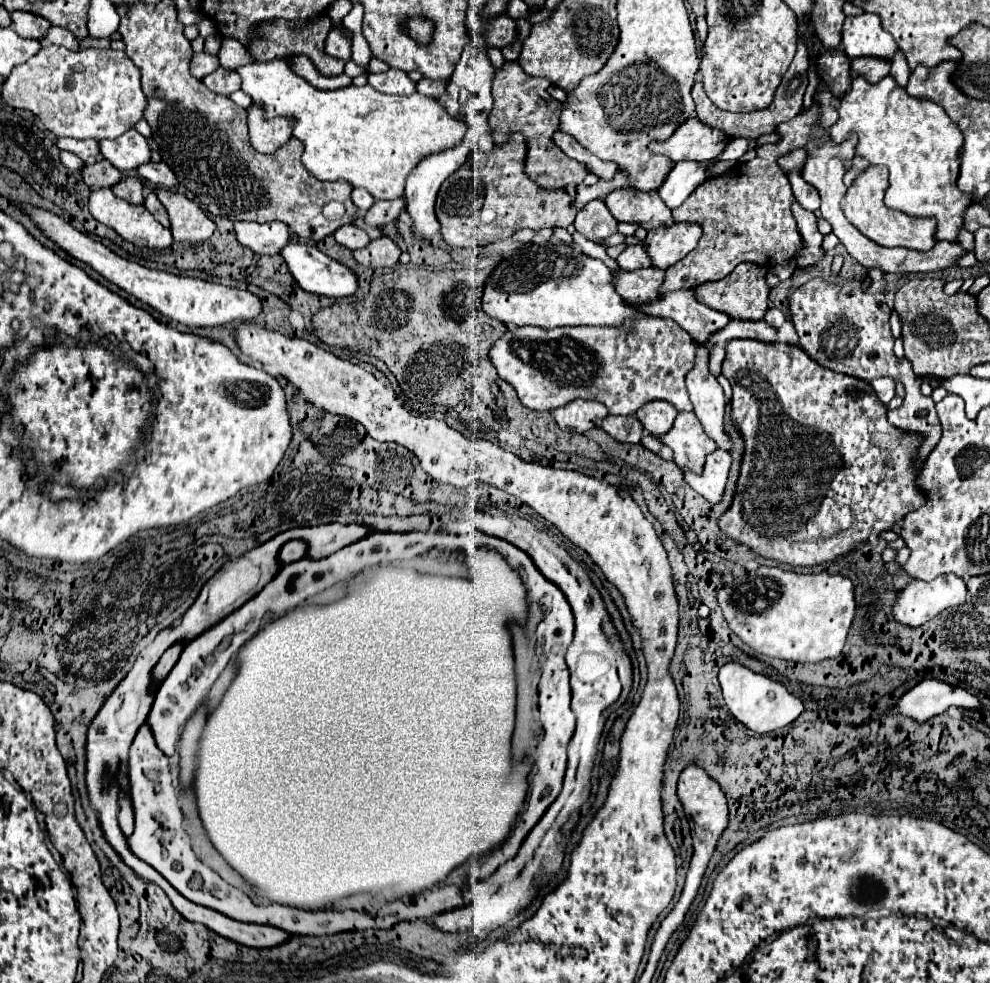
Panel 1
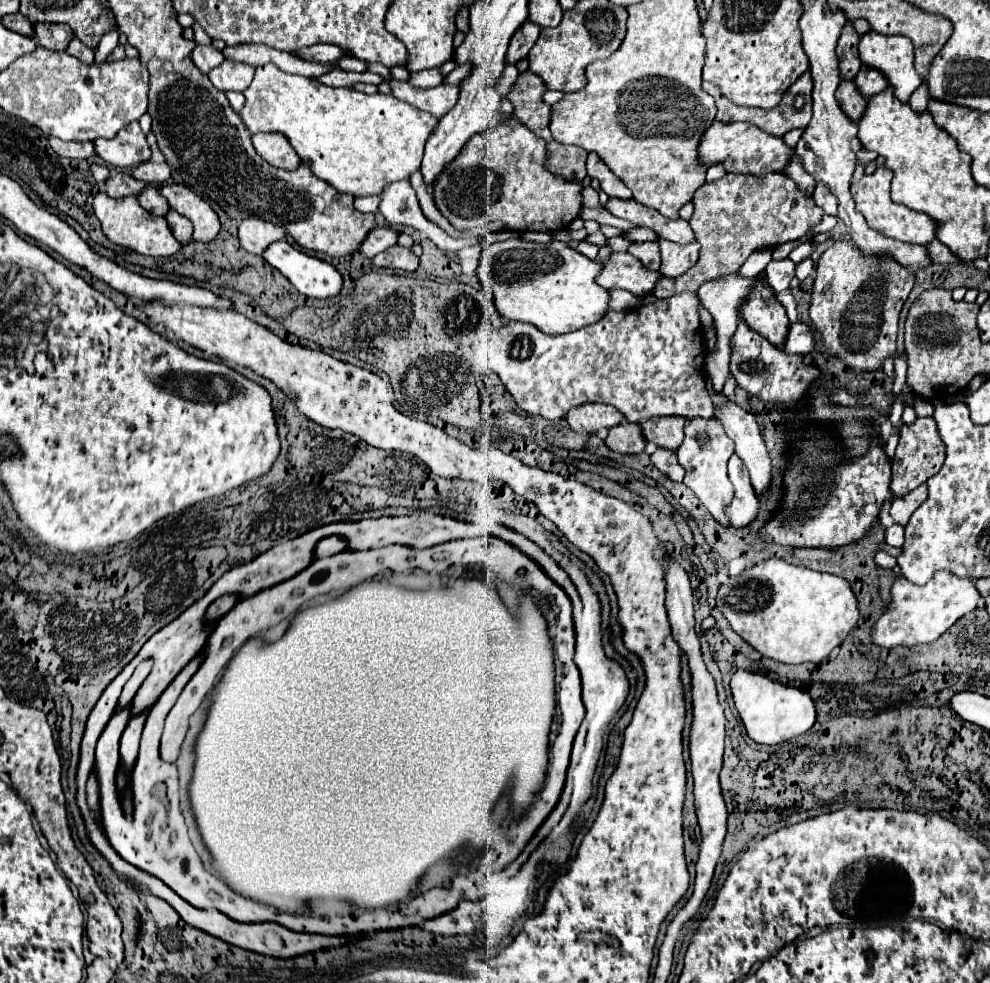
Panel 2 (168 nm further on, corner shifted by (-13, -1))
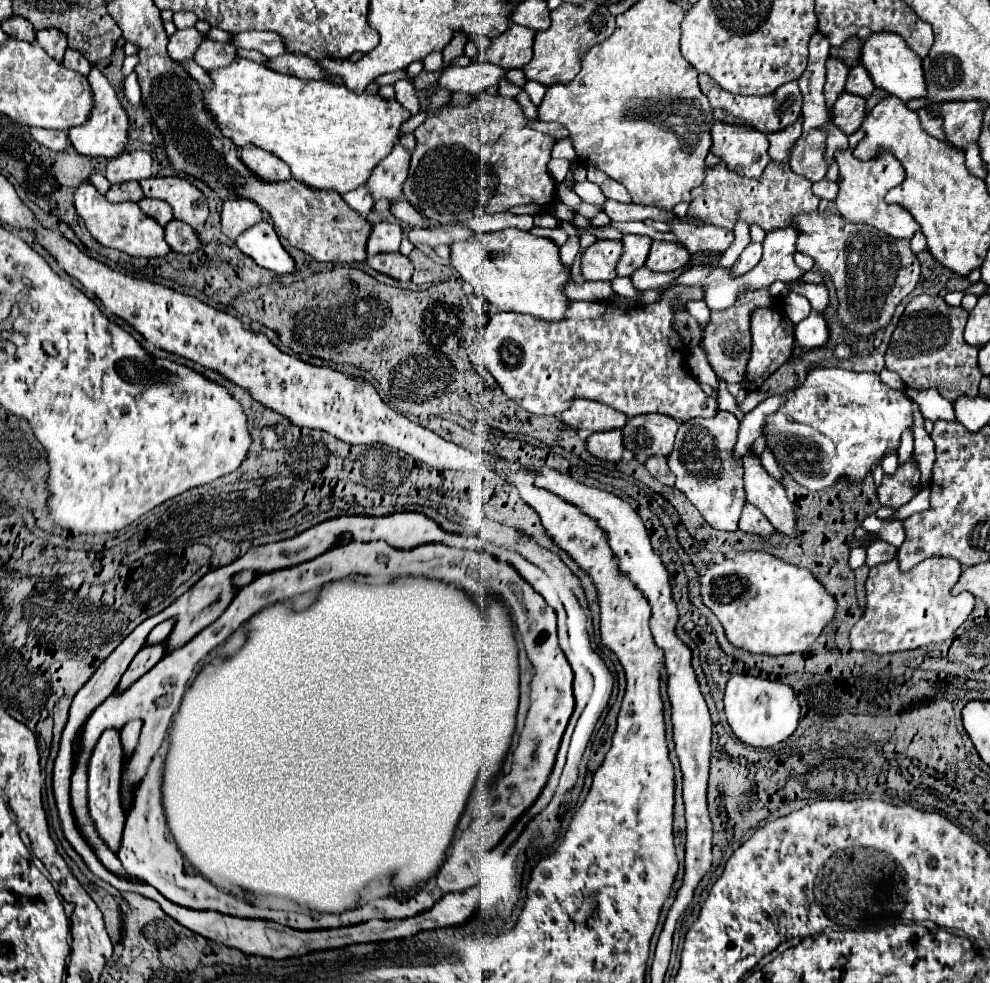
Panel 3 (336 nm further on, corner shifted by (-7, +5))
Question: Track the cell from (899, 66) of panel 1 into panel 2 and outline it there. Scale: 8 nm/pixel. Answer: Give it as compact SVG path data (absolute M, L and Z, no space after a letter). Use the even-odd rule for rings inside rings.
M925 82L917 88L917 94L913 94L913 98L909 100L909 106L913 106L913 110L919 112L927 112L927 104L929 104L929 92L925 90Z

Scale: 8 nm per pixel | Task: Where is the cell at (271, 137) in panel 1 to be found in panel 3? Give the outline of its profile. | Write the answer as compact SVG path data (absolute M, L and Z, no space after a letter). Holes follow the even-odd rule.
M241 148L239 150L241 160L261 178L265 180L289 180L291 170L283 160L277 156L271 156L271 152L263 152L263 148Z

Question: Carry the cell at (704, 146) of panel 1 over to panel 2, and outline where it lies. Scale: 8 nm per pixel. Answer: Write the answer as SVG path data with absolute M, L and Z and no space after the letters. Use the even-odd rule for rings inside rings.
M713 122L711 128L705 132L705 138L701 140L699 154L707 166L723 164L727 172L765 176L769 172L783 172L793 154L793 148L785 146L781 138L771 136L749 122L735 122L735 124Z

